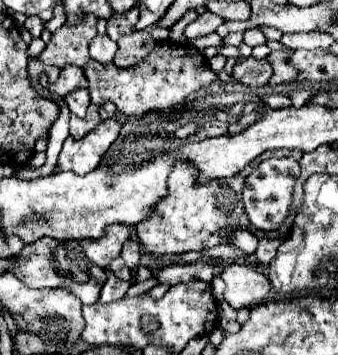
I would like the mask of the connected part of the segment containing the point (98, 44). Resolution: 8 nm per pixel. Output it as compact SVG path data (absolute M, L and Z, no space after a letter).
M97 35L89 45L91 59L95 59L97 63L111 63L113 57L117 55L117 51L119 51L117 43L111 41L107 35Z

